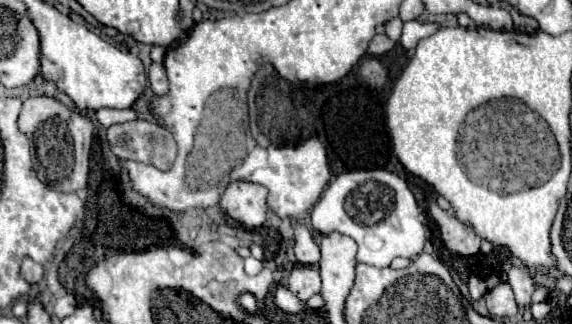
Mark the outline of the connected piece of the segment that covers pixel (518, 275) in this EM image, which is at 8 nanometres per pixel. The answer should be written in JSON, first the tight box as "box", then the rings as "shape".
{"box":[507,266,535,308],"shape":[[[523,266],[511,268],[507,274],[507,284],[513,288],[519,308],[531,304],[531,294],[535,290],[535,282],[533,282],[533,276],[529,274],[527,268],[523,268]]]}

